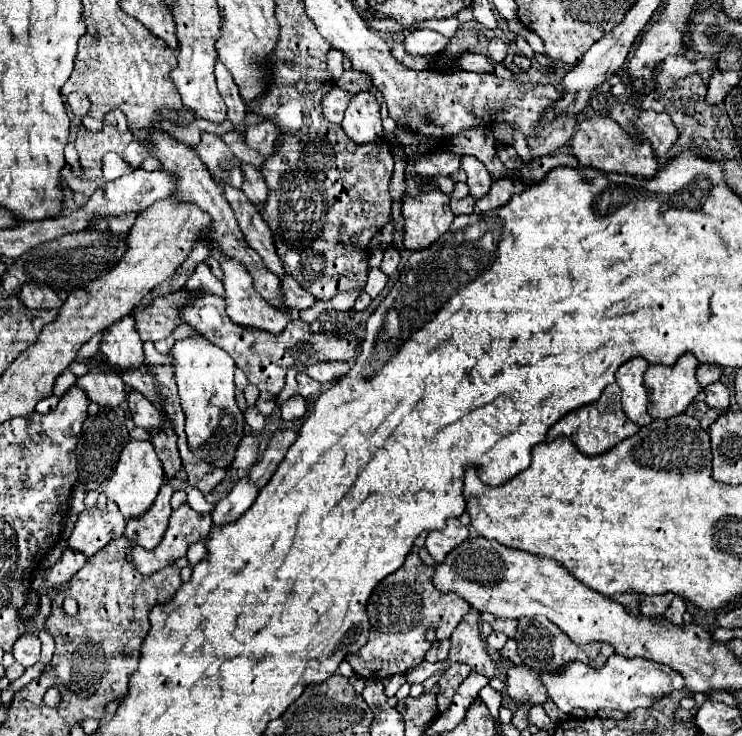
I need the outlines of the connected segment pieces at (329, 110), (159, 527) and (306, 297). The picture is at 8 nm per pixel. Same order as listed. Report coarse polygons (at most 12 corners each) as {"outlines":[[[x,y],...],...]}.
{"outlines":[[[334,86],[322,100],[324,118],[342,124],[350,94]],[[164,484],[142,516],[126,522],[124,536],[156,548],[168,528],[174,488]],[[284,276],[284,304],[308,310],[316,298],[292,276]]]}

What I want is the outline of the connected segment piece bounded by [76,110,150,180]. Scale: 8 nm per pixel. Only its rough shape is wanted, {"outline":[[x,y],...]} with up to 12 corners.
{"outline":[[120,110],[102,132],[78,130],[76,150],[86,180],[102,178],[102,154],[116,152],[140,166],[140,144]]}

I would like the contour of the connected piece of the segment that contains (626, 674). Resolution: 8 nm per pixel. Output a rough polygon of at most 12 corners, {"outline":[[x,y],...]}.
{"outline":[[612,654],[540,674],[566,714],[632,712],[686,686],[668,666]]}

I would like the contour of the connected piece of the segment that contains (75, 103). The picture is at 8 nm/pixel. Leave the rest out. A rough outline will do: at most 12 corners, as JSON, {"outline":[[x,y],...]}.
{"outline":[[70,94],[68,104],[74,116],[84,118],[90,110],[84,94]]}

